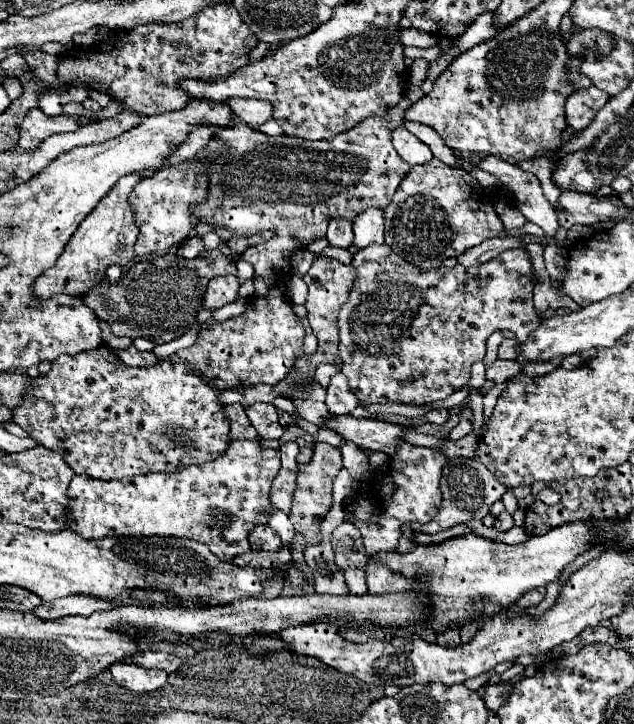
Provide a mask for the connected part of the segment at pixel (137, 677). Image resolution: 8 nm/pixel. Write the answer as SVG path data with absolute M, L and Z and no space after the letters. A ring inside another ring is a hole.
M116 662L110 666L110 672L116 684L138 694L162 688L168 678L168 674L160 668L142 668L132 662Z

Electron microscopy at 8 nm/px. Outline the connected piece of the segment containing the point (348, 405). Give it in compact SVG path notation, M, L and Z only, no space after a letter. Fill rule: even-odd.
M338 372L336 376L332 376L332 382L326 390L326 406L332 414L350 414L360 402L354 394L350 394L350 386L348 380L342 372Z

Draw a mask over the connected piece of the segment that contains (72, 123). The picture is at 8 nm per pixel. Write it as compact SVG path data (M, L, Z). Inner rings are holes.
M32 108L20 128L20 146L22 148L38 148L42 140L46 140L52 134L62 134L62 132L74 132L78 130L80 124L74 116L46 116L40 108Z

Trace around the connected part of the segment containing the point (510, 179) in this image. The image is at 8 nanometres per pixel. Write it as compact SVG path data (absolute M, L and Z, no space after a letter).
M488 156L478 164L480 170L490 172L492 176L496 176L518 200L518 210L526 216L526 220L538 224L544 232L548 240L554 240L558 222L556 222L556 212L552 208L552 204L546 200L546 196L542 194L540 182L534 174L520 170L514 164L508 164L504 160L498 160L496 156Z

